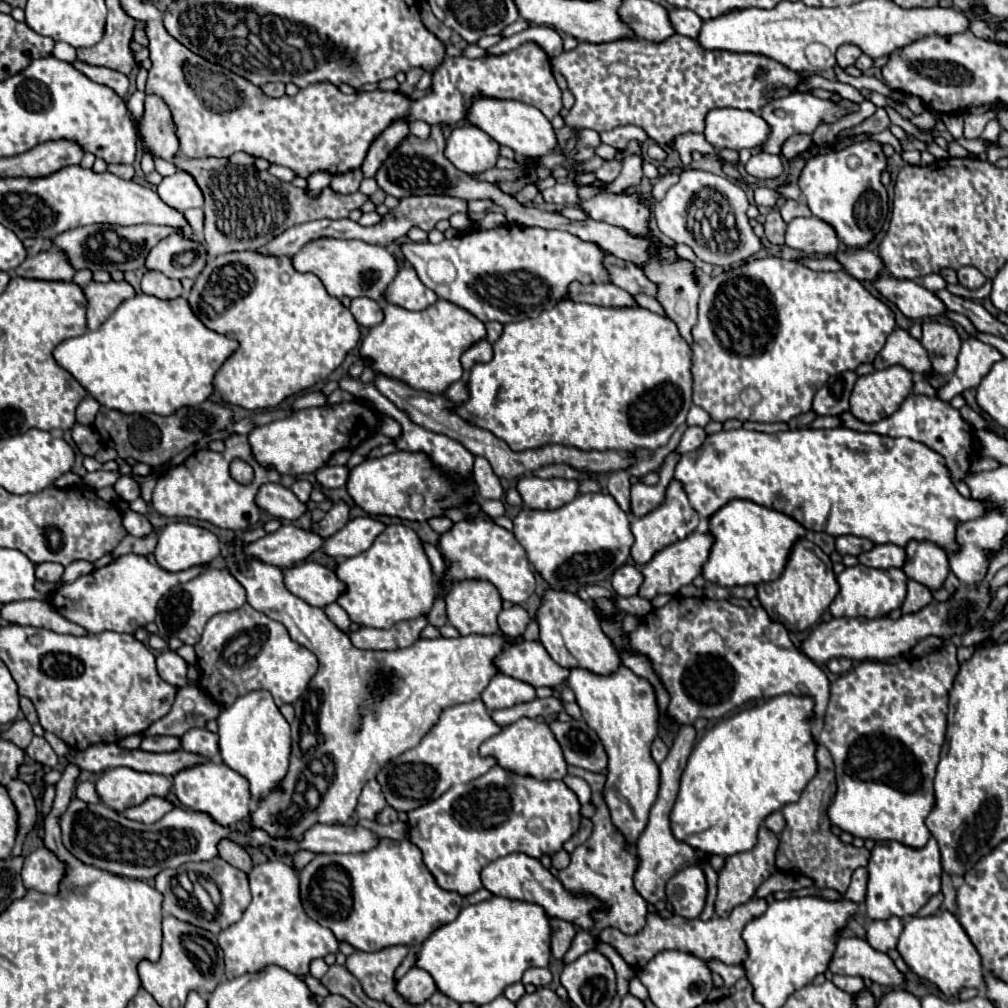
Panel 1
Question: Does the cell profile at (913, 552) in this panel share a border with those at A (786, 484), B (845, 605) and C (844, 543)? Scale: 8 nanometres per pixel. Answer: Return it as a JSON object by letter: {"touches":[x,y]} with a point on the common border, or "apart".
{"A":{"touches":[928,541]},"B":{"touches":[905,573]},"C":"apart"}

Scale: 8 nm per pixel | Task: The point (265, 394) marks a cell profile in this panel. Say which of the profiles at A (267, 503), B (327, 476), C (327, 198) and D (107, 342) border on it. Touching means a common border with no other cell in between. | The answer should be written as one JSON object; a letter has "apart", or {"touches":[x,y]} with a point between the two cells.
{"A":"apart","B":"apart","C":{"touches":[233,251]},"D":{"touches":[219,333]}}

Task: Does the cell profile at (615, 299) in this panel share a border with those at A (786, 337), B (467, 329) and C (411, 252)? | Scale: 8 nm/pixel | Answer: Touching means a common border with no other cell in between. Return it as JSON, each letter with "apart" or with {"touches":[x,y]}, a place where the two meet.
{"A":"apart","B":"apart","C":{"touches":[585,284]}}

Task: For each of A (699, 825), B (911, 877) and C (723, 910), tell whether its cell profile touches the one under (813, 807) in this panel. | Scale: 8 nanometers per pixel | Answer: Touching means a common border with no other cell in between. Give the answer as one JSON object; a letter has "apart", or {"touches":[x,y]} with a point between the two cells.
{"A":{"touches":[810,779]},"B":{"touches":[868,859]},"C":{"touches":[776,853]}}

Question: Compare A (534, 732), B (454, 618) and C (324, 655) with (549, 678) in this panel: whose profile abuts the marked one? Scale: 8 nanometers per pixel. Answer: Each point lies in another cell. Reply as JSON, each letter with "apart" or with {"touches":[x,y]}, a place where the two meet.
{"A":"apart","B":"apart","C":{"touches":[501,653]}}

